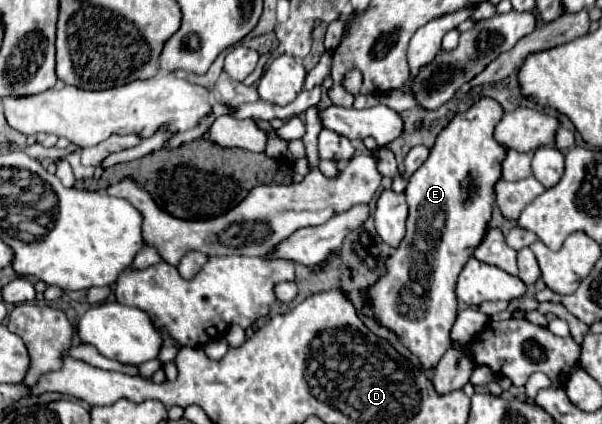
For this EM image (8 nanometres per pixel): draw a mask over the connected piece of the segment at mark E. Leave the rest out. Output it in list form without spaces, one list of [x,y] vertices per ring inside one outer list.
[[[482,98],[466,112],[456,114],[452,122],[438,134],[436,144],[430,150],[430,158],[410,176],[404,190],[406,202],[410,206],[410,214],[406,220],[406,236],[386,260],[386,278],[380,278],[370,288],[372,304],[366,308],[366,314],[374,314],[384,326],[396,332],[400,342],[420,358],[424,368],[436,366],[444,352],[452,346],[450,328],[458,312],[458,300],[454,294],[456,278],[476,250],[478,242],[482,242],[488,228],[488,220],[492,216],[494,182],[500,178],[500,162],[502,154],[506,152],[504,146],[494,142],[492,134],[502,114],[504,110],[496,100]]]

